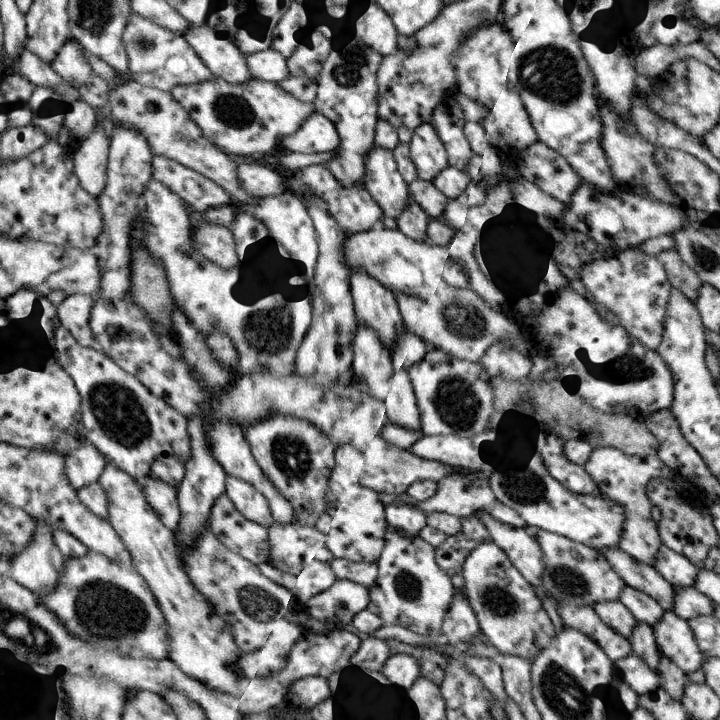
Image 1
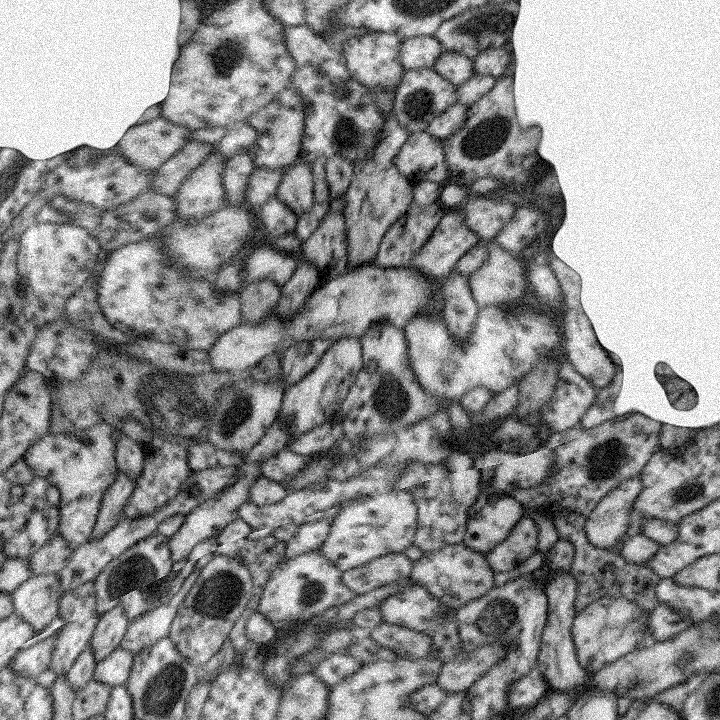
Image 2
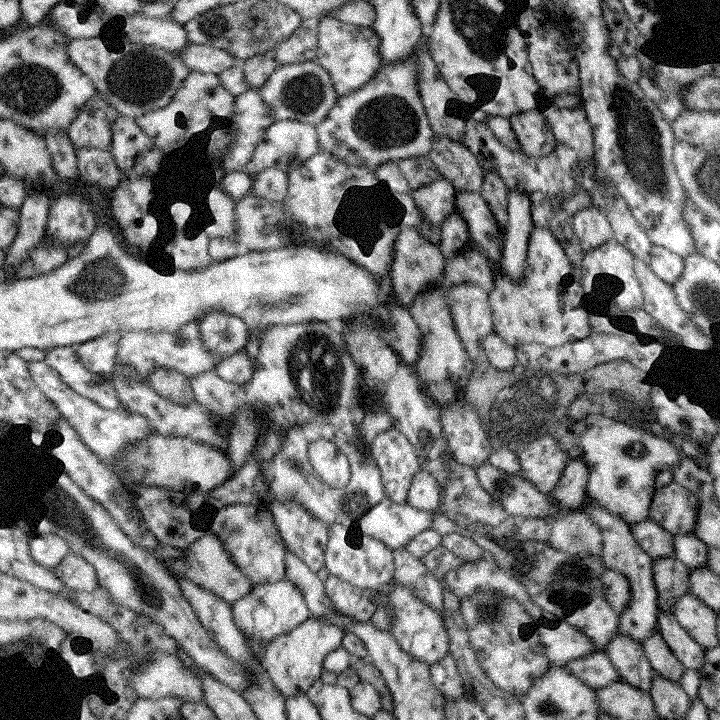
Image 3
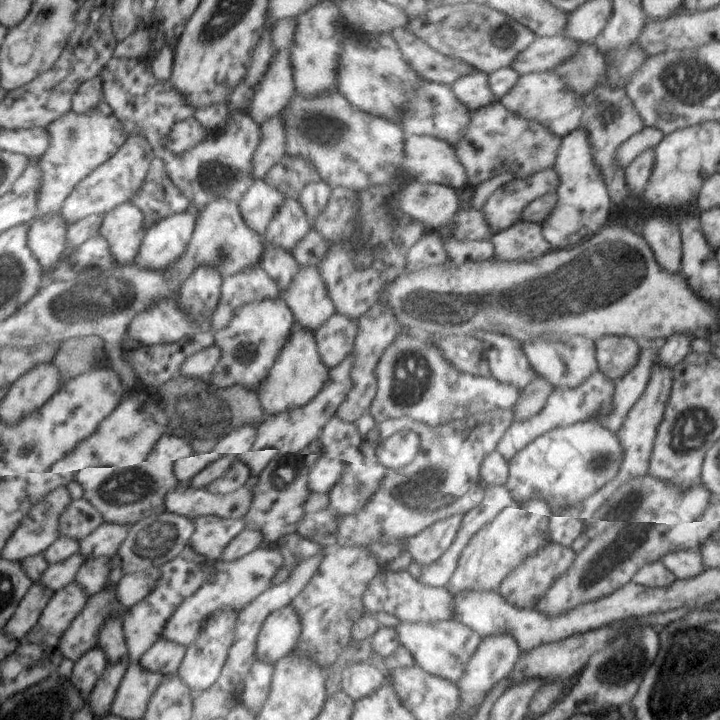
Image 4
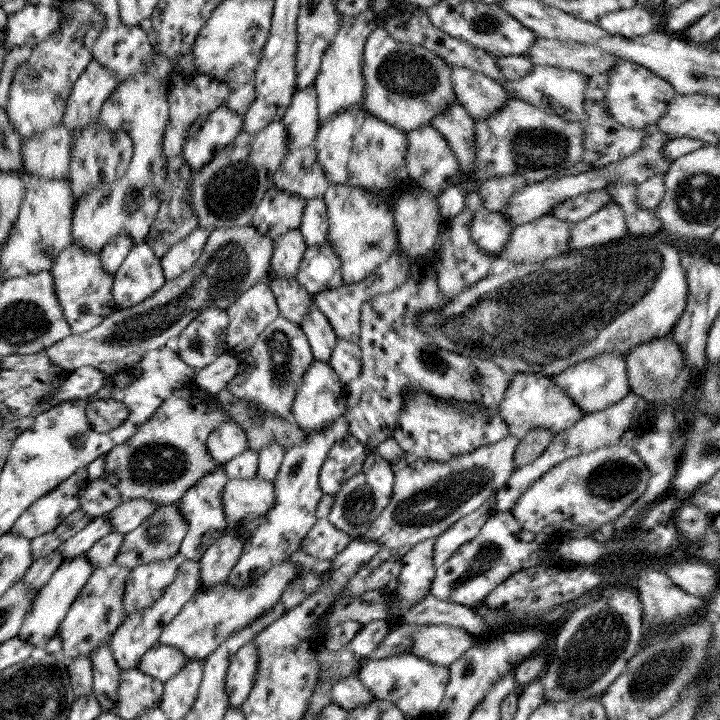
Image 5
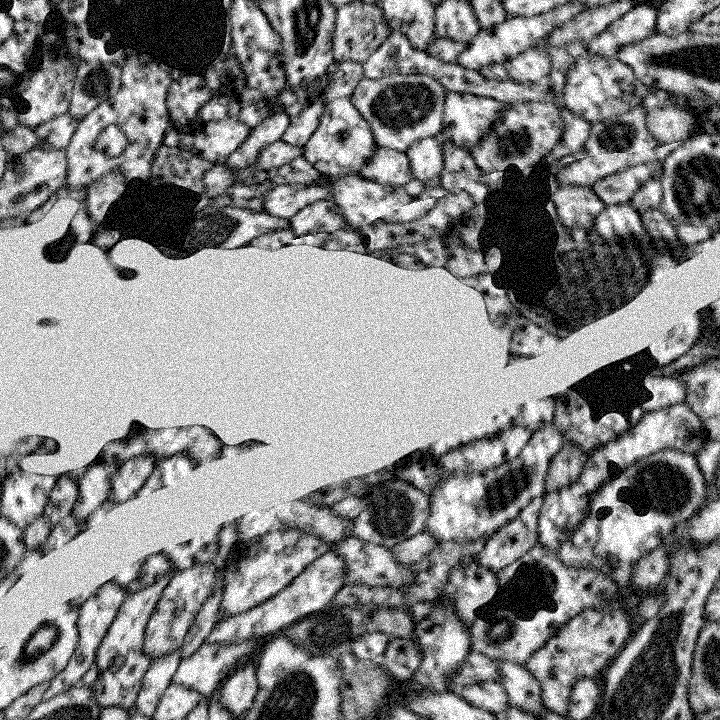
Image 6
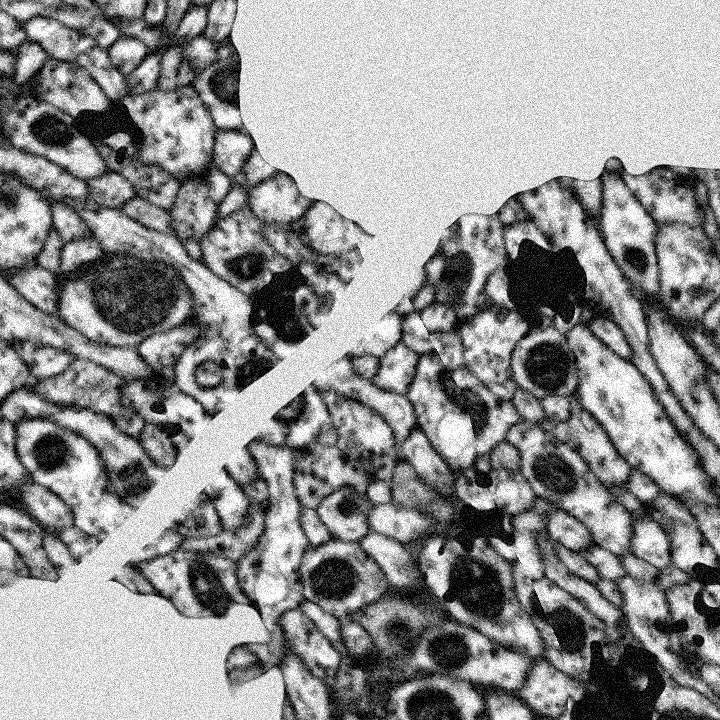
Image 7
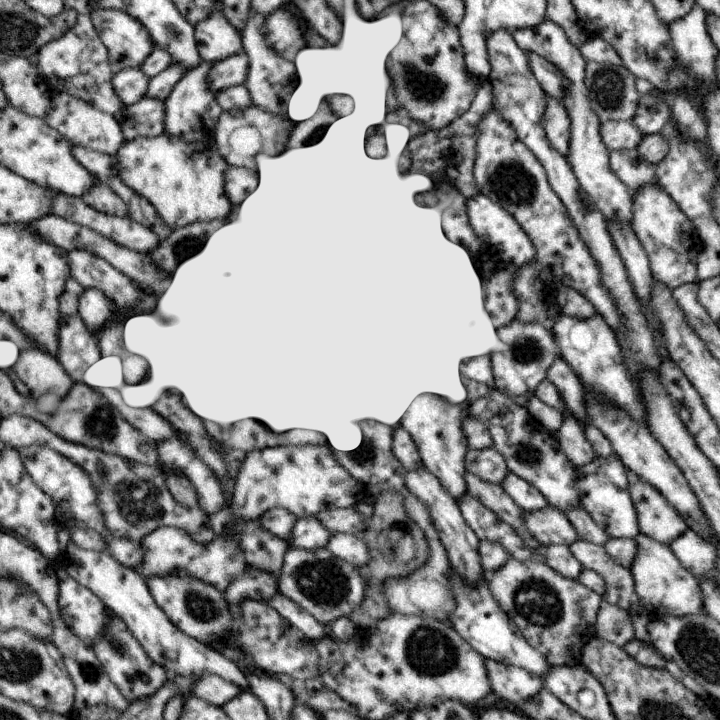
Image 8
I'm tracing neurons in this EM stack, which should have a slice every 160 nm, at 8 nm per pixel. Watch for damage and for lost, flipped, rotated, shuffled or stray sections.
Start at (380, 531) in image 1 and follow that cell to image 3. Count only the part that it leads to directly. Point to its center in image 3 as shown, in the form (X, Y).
(364, 562)

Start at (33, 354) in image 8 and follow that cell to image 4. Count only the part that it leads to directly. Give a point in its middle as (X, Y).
(565, 366)

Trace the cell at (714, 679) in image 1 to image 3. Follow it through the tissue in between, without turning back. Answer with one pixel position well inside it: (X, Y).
(691, 655)

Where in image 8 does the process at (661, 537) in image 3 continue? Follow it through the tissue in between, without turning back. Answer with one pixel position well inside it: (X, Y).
(527, 498)

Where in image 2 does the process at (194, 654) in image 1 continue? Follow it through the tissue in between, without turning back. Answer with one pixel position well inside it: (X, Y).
(607, 524)

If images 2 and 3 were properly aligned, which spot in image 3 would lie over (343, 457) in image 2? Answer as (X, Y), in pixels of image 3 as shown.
(366, 438)

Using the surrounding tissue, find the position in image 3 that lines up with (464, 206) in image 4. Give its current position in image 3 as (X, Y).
(239, 202)

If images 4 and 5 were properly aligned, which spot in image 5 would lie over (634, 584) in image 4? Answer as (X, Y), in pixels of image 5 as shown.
(610, 579)

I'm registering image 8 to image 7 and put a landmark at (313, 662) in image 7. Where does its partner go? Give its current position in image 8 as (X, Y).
(305, 665)

